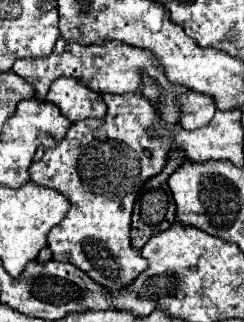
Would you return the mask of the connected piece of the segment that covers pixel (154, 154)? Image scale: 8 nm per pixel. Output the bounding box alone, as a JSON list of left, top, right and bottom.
[29,94,179,294]

